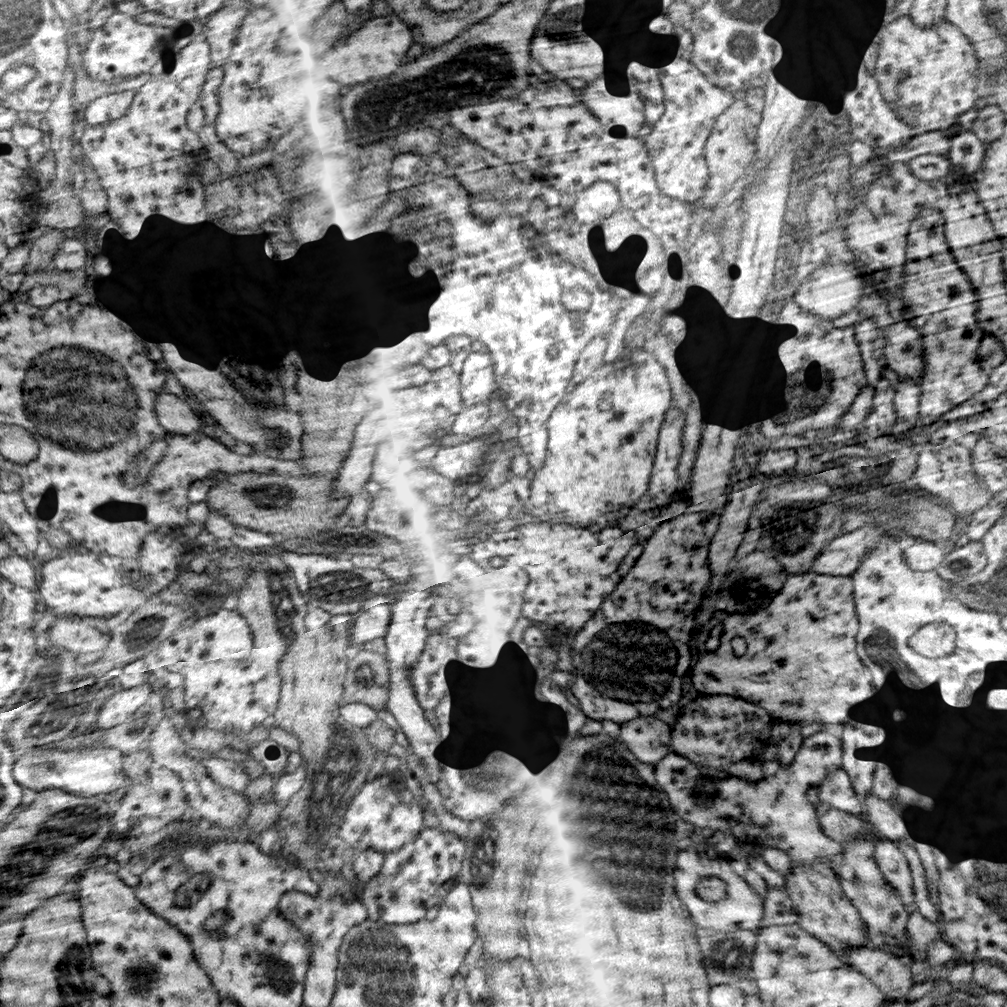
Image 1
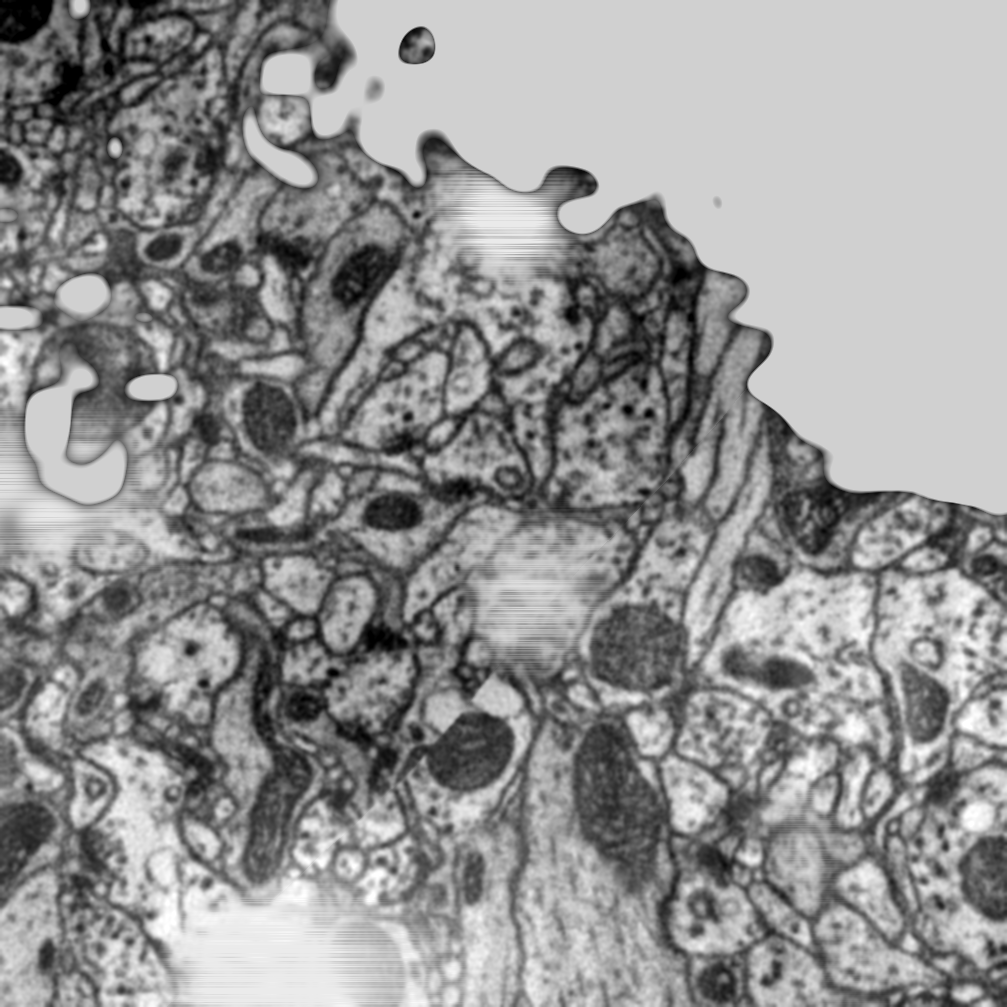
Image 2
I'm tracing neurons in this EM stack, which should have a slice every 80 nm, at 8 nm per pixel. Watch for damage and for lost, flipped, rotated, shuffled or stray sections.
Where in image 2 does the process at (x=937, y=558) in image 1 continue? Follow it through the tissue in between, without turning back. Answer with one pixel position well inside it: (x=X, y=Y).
(x=928, y=559)

